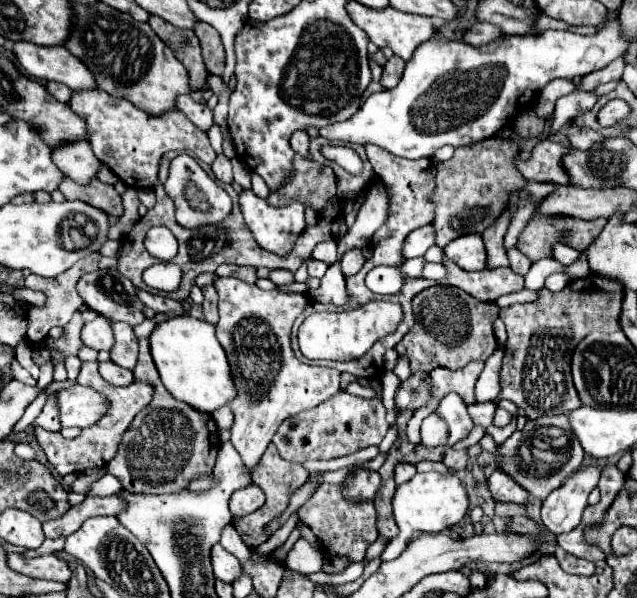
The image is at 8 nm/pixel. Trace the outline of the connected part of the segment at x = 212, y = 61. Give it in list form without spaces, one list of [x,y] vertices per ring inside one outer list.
[[[197,21],[193,31],[201,41],[207,71],[213,75],[221,75],[225,71],[225,51],[223,51],[223,43],[221,43],[219,33],[203,21]]]

